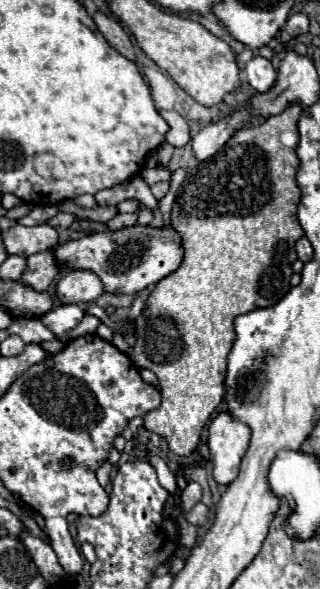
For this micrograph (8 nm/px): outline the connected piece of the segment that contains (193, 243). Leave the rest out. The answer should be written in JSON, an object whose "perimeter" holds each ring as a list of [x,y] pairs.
{"perimeter":[[[290,104],[282,114],[270,116],[258,126],[236,130],[218,156],[200,162],[186,176],[172,206],[172,226],[182,236],[184,260],[176,272],[162,278],[154,286],[146,300],[146,308],[136,318],[132,362],[138,368],[152,370],[158,376],[162,392],[162,404],[144,416],[144,426],[146,430],[160,434],[168,442],[168,448],[178,456],[188,456],[198,448],[210,414],[222,402],[226,358],[236,340],[234,318],[256,308],[272,306],[290,290],[292,262],[298,258],[294,256],[294,242],[304,236],[304,230],[296,218],[296,208],[300,202],[296,172],[300,160],[294,148],[288,152],[288,148],[280,142],[280,134],[284,130],[296,132],[300,112],[300,104]]]}

